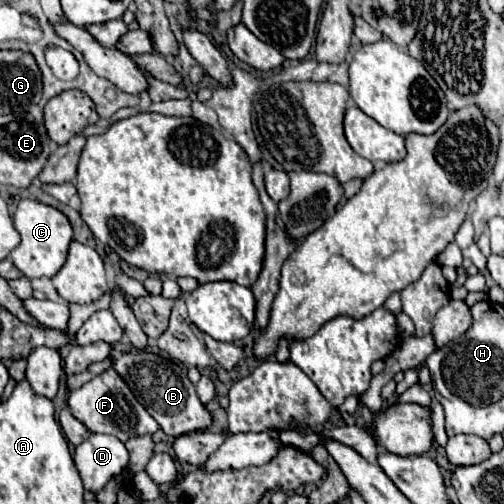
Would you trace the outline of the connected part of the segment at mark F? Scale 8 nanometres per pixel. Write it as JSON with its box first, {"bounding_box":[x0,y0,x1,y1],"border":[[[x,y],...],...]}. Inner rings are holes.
{"bounding_box":[67,368,159,442],"border":[[[107,368],[103,374],[89,380],[85,386],[73,390],[67,400],[71,414],[85,424],[91,432],[101,434],[113,434],[121,442],[127,442],[133,436],[143,434],[155,434],[159,430],[159,424],[149,416],[149,412],[137,402],[125,380],[115,372],[115,368]]]}

